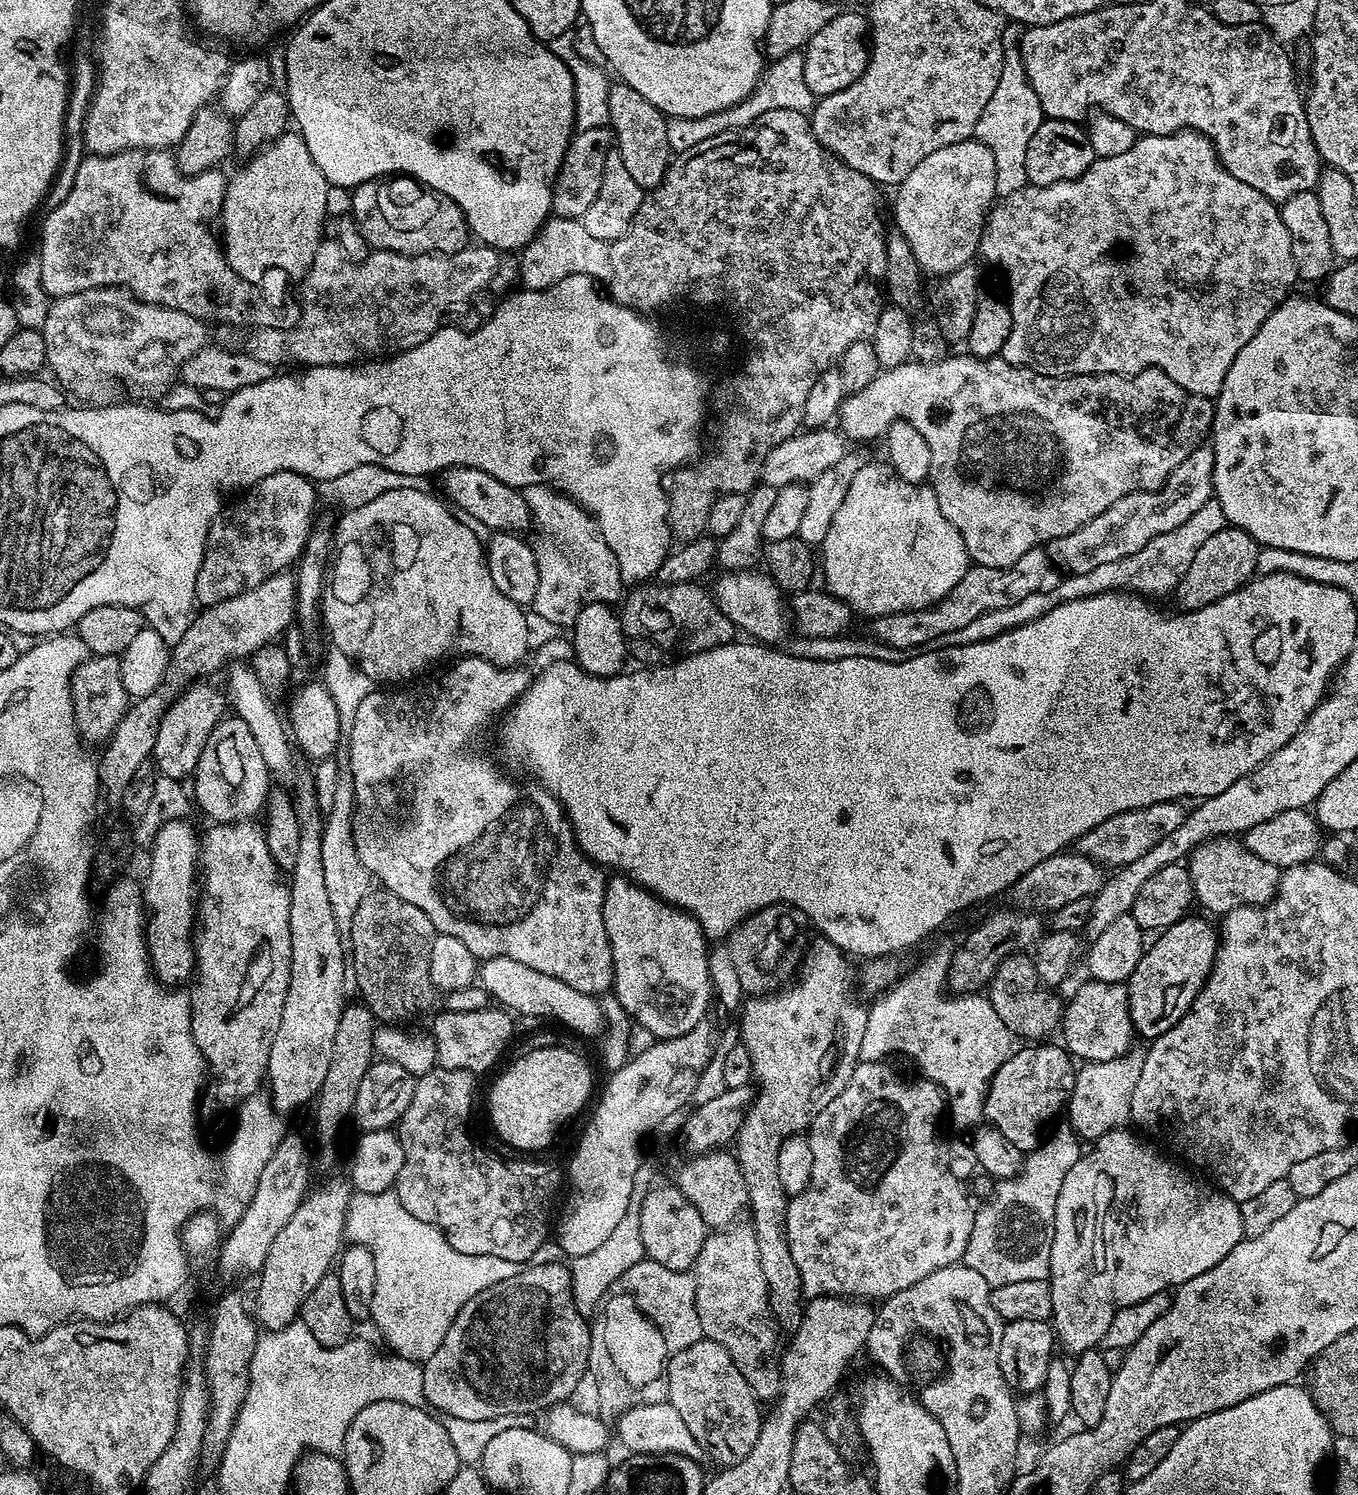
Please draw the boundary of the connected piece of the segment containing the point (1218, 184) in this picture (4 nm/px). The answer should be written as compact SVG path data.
M1184 132L1184 142L1180 142L1178 154L1172 152L1172 148L1176 148L1176 140L1144 134L1134 142L1134 146L1130 146L1130 150L1106 156L1106 162L1098 158L1094 170L1102 176L1098 176L1096 184L1086 184L1088 180L1080 176L1050 186L1027 183L1022 190L999 197L989 208L980 235L979 255L984 256L986 263L1001 268L1008 283L1006 303L1012 311L1012 325L1010 336L1004 343L1002 355L1005 360L1047 376L1133 376L1135 372L1157 368L1174 378L1178 386L1199 396L1215 398L1220 393L1226 370L1230 370L1234 358L1238 358L1238 350L1258 334L1258 326L1262 326L1276 307L1288 299L1293 291L1292 283L1297 283L1290 236L1280 217L1280 208L1258 194L1254 186L1246 186L1246 182L1234 178L1234 174L1221 166L1214 146L1201 132Z

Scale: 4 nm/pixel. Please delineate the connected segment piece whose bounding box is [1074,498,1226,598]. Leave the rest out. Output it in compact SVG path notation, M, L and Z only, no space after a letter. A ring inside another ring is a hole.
M1213 498L1191 515L1182 526L1176 530L1170 530L1168 534L1158 534L1151 542L1146 542L1138 554L1130 554L1126 558L1118 558L1118 562L1106 562L1103 566L1097 566L1089 570L1087 574L1078 574L1074 578L1076 590L1075 598L1086 598L1103 592L1131 592L1145 598L1152 596L1164 596L1175 593L1178 582L1182 582L1182 574L1190 566L1194 554L1206 543L1206 538L1218 534L1218 530L1226 527L1222 506Z

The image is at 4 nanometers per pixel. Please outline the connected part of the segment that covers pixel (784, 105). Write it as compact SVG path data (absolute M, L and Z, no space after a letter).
M803 51L791 52L790 54L783 55L778 60L771 61L765 67L764 72L761 73L755 90L740 103L736 103L726 110L715 111L714 114L703 115L702 118L667 117L665 119L667 124L667 142L674 144L676 148L684 148L684 146L690 146L690 144L698 142L704 136L747 127L768 110L798 110L805 114L809 113L815 105L815 101L816 97L806 84Z

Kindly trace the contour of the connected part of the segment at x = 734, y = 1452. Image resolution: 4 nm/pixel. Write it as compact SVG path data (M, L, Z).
M695 1340L686 1350L678 1350L674 1358L670 1358L668 1363L668 1403L678 1410L678 1415L686 1421L686 1426L690 1429L690 1434L698 1438L701 1449L708 1452L717 1460L717 1465L727 1466L742 1462L746 1454L750 1454L750 1449L758 1439L758 1430L762 1419L762 1404L756 1399L752 1392L750 1382L734 1366L730 1354L726 1354L726 1349L718 1346L718 1342L713 1340Z

